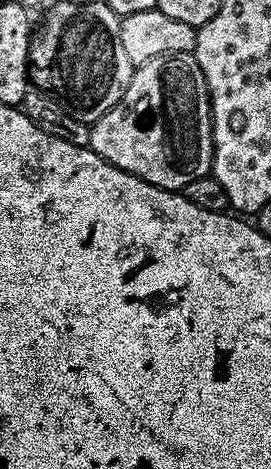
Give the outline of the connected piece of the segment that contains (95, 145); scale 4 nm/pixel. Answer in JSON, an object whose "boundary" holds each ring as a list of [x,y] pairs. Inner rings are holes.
{"boundary":[[[177,52],[157,56],[137,66],[135,75],[129,80],[129,88],[125,88],[125,96],[121,96],[119,103],[105,112],[105,116],[97,119],[90,131],[90,149],[109,165],[136,174],[141,180],[162,190],[181,192],[193,184],[193,180],[208,177],[212,173],[211,157],[215,154],[211,135],[211,97],[194,53]]]}

